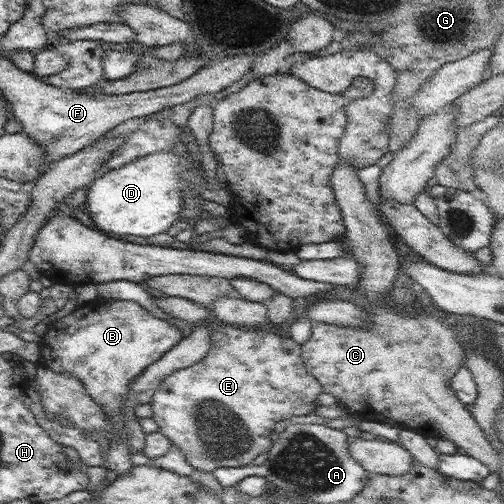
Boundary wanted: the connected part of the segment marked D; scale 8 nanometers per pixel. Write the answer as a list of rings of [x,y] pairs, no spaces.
[[[156,152],[97,176],[87,186],[84,211],[91,216],[96,228],[110,237],[119,235],[150,239],[167,233],[168,228],[178,220],[180,209],[184,207],[184,191],[201,186],[203,180],[198,164],[190,154],[180,156],[176,152]]]

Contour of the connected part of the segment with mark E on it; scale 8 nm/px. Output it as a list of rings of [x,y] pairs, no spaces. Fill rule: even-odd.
[[[228,324],[214,328],[208,354],[200,362],[165,377],[154,392],[151,417],[195,469],[214,472],[218,467],[251,464],[258,455],[272,448],[270,434],[276,422],[315,412],[322,386],[308,373],[301,357],[301,344],[286,335],[286,328],[280,331],[269,325],[244,328]]]

